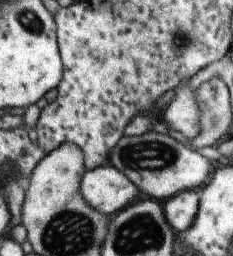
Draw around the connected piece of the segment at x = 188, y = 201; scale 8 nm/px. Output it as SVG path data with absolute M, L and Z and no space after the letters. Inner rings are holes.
M181 191L161 203L164 217L175 234L187 230L198 209L199 191Z

